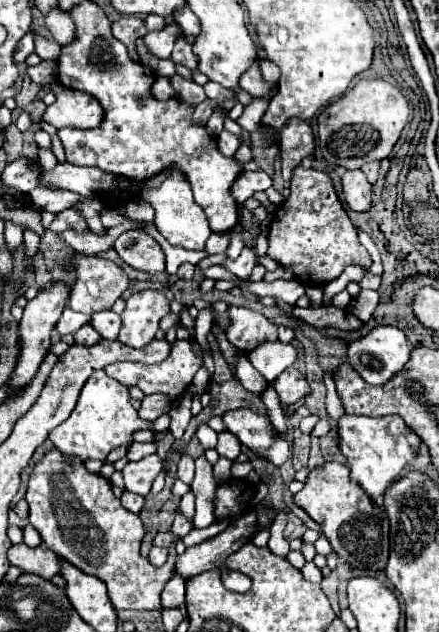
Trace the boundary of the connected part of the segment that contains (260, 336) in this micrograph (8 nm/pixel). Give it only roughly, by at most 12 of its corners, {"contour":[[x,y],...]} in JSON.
{"contour":[[230,306],[226,336],[242,352],[278,340],[278,326],[264,314]]}

